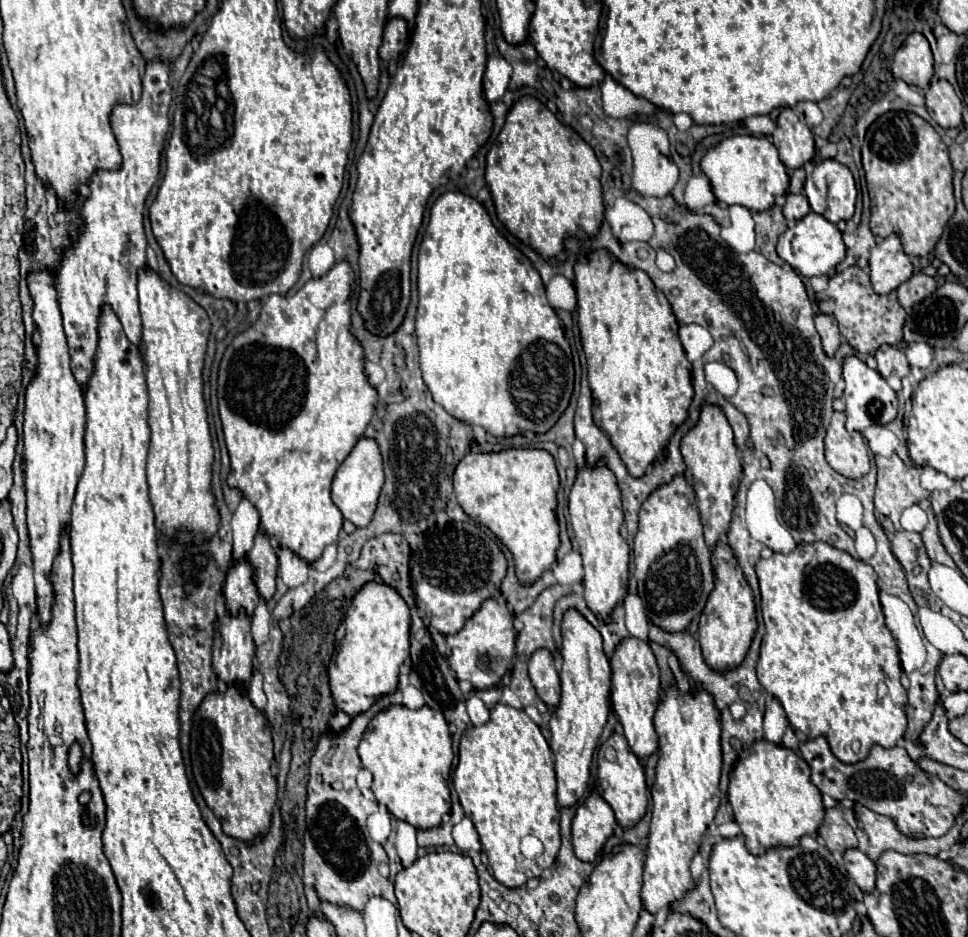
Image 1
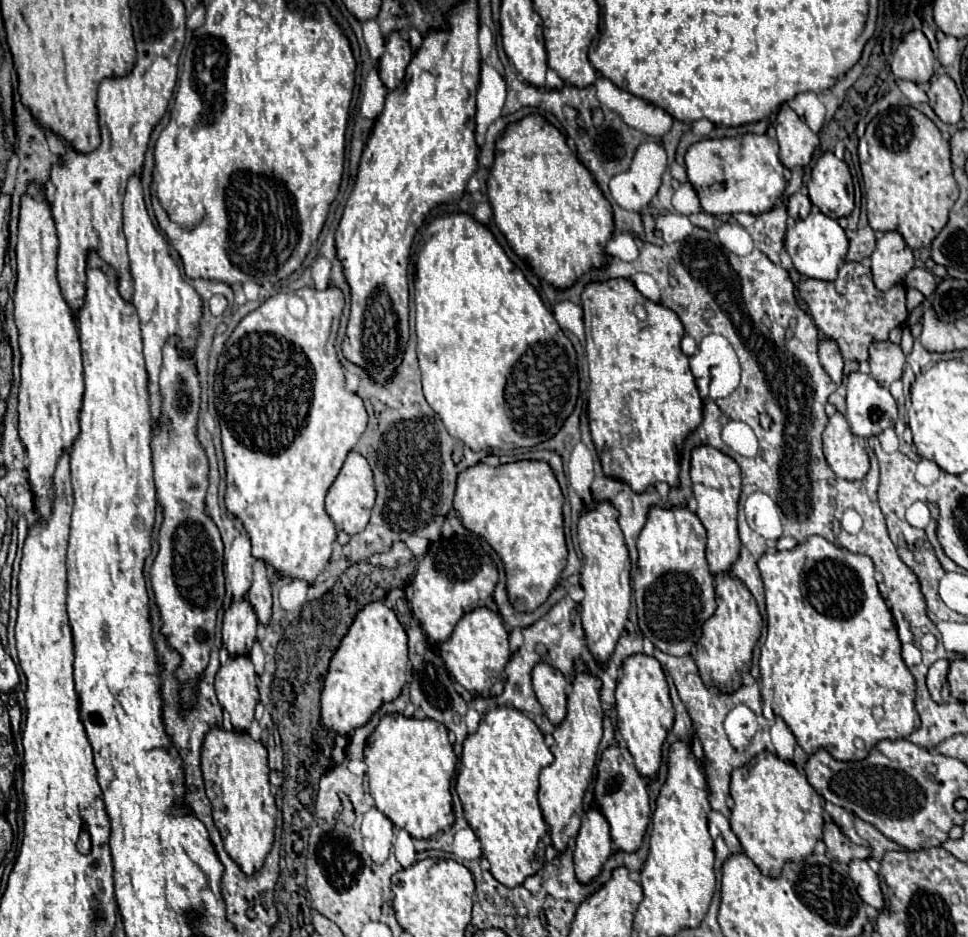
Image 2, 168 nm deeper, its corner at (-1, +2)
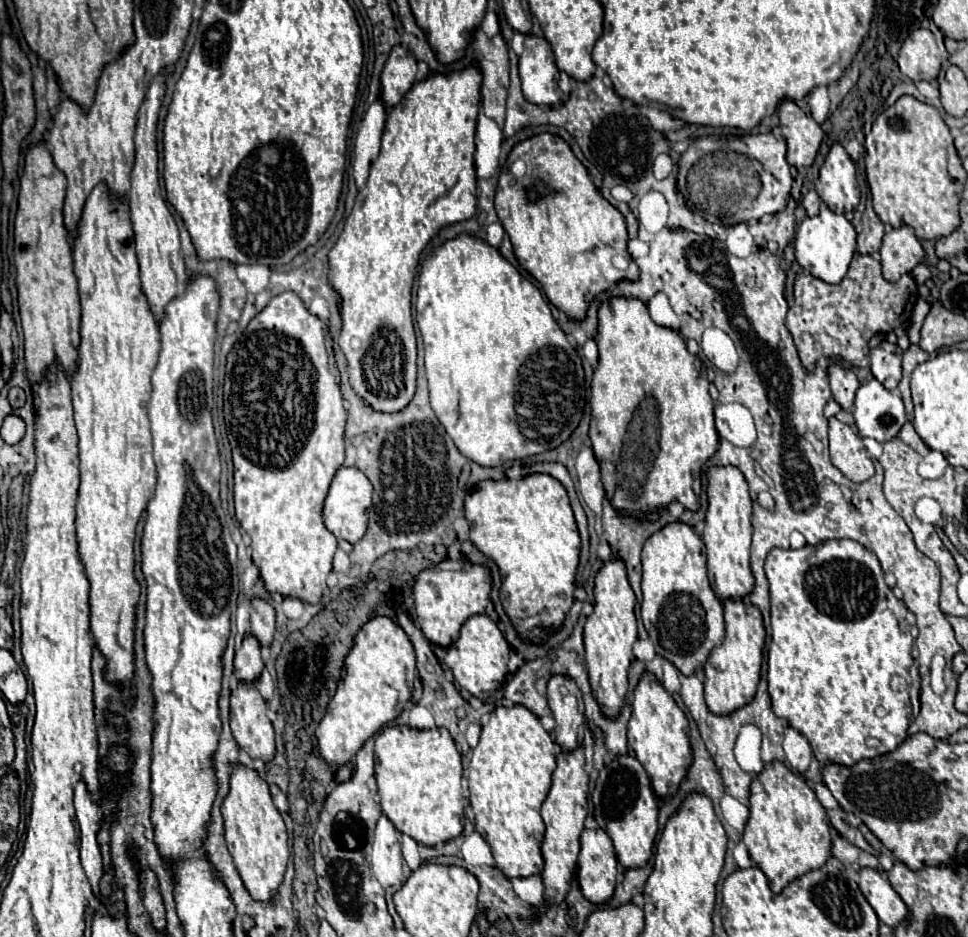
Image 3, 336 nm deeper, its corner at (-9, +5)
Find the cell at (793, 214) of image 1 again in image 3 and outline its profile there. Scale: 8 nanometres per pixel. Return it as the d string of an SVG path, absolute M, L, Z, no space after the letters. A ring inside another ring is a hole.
M811 189L805 197L803 197L803 209L807 211L807 215L809 217L813 217L813 215L817 215L819 213L819 207L821 207L821 197L817 195L817 191L815 189Z

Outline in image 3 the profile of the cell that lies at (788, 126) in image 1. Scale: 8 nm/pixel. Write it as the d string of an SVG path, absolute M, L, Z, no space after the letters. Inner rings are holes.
M785 101L779 107L781 133L787 141L787 159L793 167L809 167L819 151L823 129L805 115L793 101Z

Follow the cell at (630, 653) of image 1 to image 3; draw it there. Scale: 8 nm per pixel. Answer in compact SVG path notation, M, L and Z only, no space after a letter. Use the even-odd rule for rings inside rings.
M645 671L639 677L639 683L633 695L635 695L631 705L633 713L627 727L627 741L635 757L643 763L645 771L649 773L655 793L665 799L677 791L691 763L689 723L685 713L679 709L679 705L671 697L671 693L659 683L659 679L653 673Z

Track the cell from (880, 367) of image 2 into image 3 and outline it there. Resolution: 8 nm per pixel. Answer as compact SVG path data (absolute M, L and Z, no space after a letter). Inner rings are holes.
M887 339L871 349L871 373L889 391L895 389L903 377L901 359L903 359L901 347L897 343L887 341Z

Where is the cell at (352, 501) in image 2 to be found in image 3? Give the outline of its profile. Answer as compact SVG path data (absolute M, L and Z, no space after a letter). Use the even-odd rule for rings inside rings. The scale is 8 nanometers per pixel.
M341 467L337 471L337 475L335 475L335 479L331 483L329 495L325 499L325 507L323 507L325 527L337 539L347 539L349 543L357 543L367 531L371 501L373 501L373 485L371 485L369 477L357 467Z

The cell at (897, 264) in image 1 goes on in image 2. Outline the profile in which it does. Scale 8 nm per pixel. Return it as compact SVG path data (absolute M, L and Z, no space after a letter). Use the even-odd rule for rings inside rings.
M885 232L871 254L873 280L879 290L889 290L891 286L905 280L907 272L913 268L913 252L905 244L899 232Z

